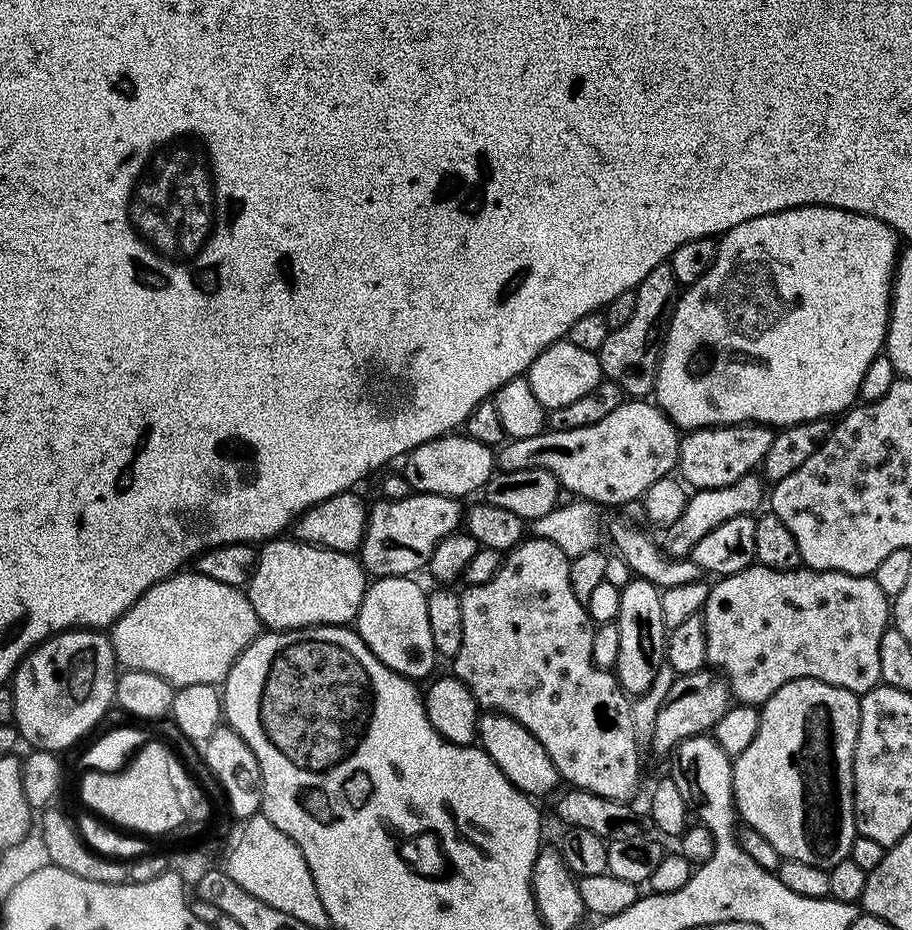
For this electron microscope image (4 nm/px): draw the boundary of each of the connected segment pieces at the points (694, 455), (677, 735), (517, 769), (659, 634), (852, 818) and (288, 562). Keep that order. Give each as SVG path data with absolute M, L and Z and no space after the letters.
M751 423L689 431L680 442L679 479L692 490L730 486L738 482L738 478L755 473L763 465L773 435L771 427L753 426Z
M712 670L676 676L664 696L664 705L656 712L656 729L652 732L652 744L660 752L668 752L677 746L699 737L707 730L715 729L716 723L727 714L730 707L730 689L723 675Z
M481 715L478 725L478 744L496 763L498 770L506 774L506 778L515 788L527 792L533 798L539 798L539 796L546 795L547 792L554 791L556 783L561 783L560 773L557 772L552 759L546 754L546 750L538 742L538 738L534 738L534 734L530 734L530 730L526 730L526 726L522 726L513 716Z
M632 578L620 589L620 609L616 620L620 628L618 656L614 675L620 681L620 687L629 697L635 698L652 688L656 680L656 671L662 668L662 653L666 648L666 622L662 622L661 589L648 580Z
M802 678L786 682L786 686L779 688L769 700L765 700L759 709L760 725L746 750L732 765L732 799L736 801L736 810L741 821L744 820L777 852L777 857L786 860L797 860L813 864L819 868L830 870L838 862L849 859L853 855L852 843L858 840L856 830L856 803L852 797L852 759L858 738L860 725L860 696L855 692L827 684L821 680Z
M273 538L259 549L256 569L252 571L246 585L246 595L254 614L268 630L291 630L293 628L315 628L321 624L348 626L360 613L360 603L370 583L364 565L355 555L335 552L319 544L305 544L295 538Z

